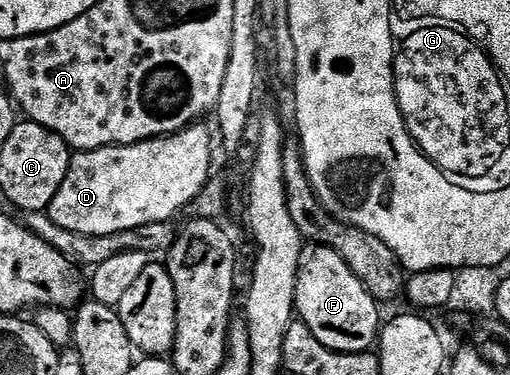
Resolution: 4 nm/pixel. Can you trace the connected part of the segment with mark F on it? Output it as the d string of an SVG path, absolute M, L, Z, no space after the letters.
M305 244L298 267L296 313L327 349L339 353L367 353L377 344L382 328L381 306L366 291L350 267L330 247Z

